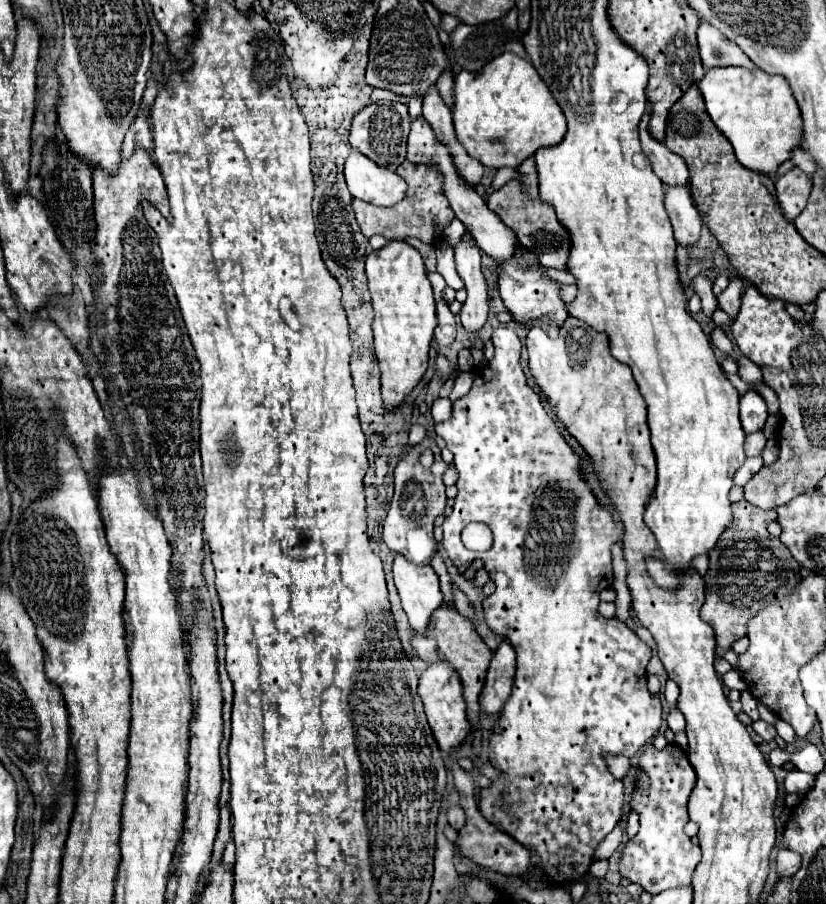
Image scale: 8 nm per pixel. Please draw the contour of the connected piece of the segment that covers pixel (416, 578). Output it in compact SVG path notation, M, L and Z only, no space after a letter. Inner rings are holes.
M395 554L393 576L411 628L419 634L425 634L433 610L437 610L443 602L439 576L429 564L417 566L399 554Z

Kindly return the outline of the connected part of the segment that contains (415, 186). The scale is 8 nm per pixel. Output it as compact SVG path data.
M417 164L417 166L399 166L397 174L407 182L405 198L391 208L377 208L359 200L353 200L353 210L361 232L371 238L375 234L385 236L387 240L403 240L407 236L415 236L425 244L435 244L441 240L443 230L455 218L455 212L449 200L443 196L443 174L435 164Z

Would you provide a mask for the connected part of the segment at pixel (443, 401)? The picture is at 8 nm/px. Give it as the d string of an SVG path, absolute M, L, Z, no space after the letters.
M437 398L431 406L431 414L435 422L445 422L451 416L451 400L449 398Z

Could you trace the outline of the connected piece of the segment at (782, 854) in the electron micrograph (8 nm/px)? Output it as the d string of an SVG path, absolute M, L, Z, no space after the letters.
M781 849L776 859L776 871L779 877L789 877L801 868L801 856L793 850Z

